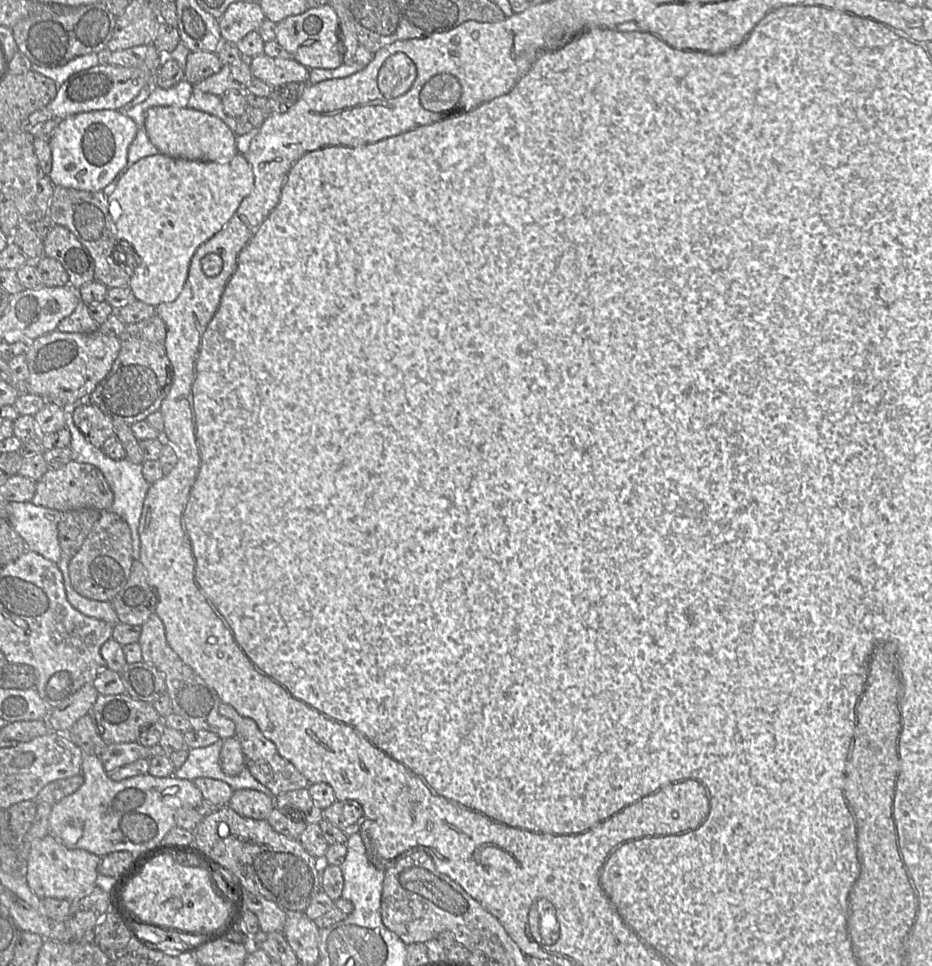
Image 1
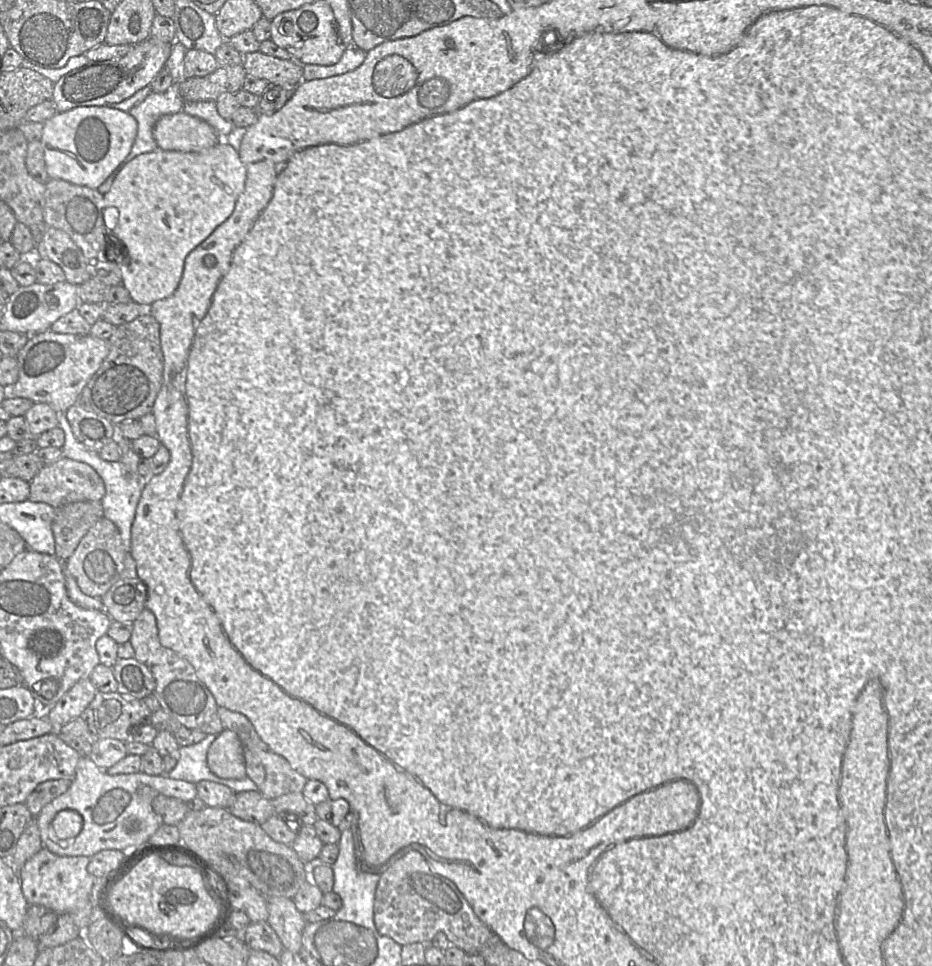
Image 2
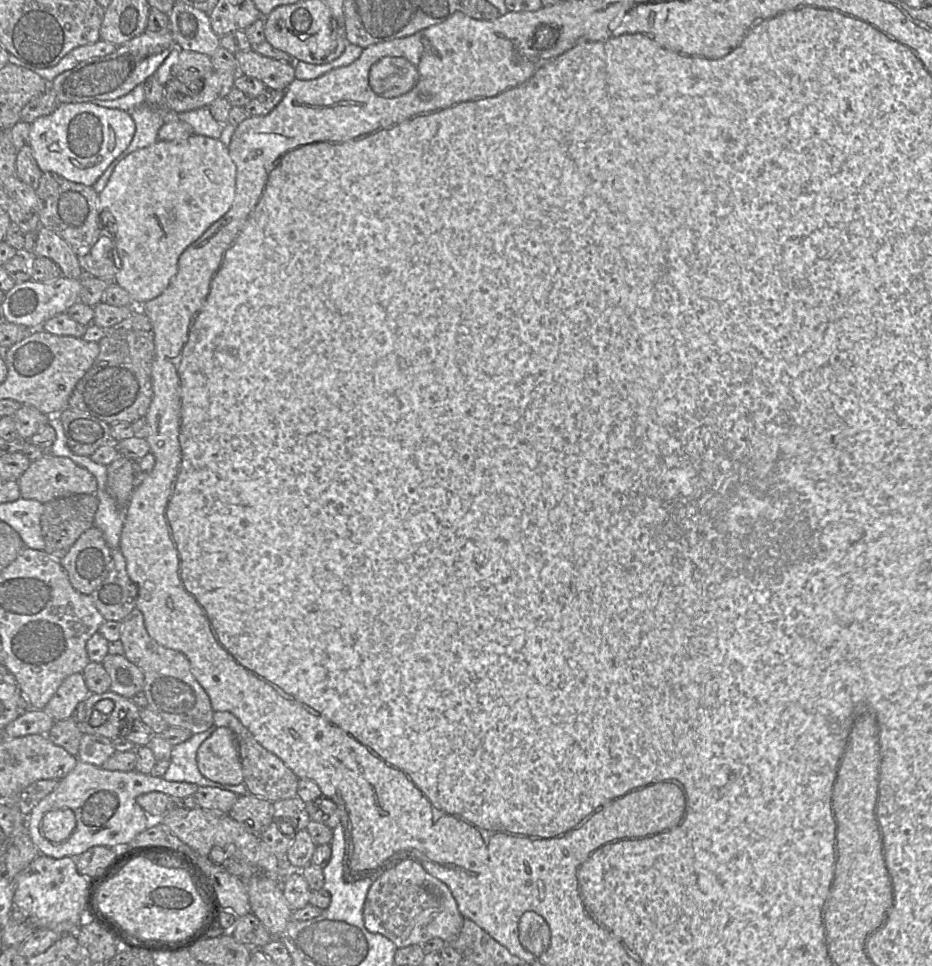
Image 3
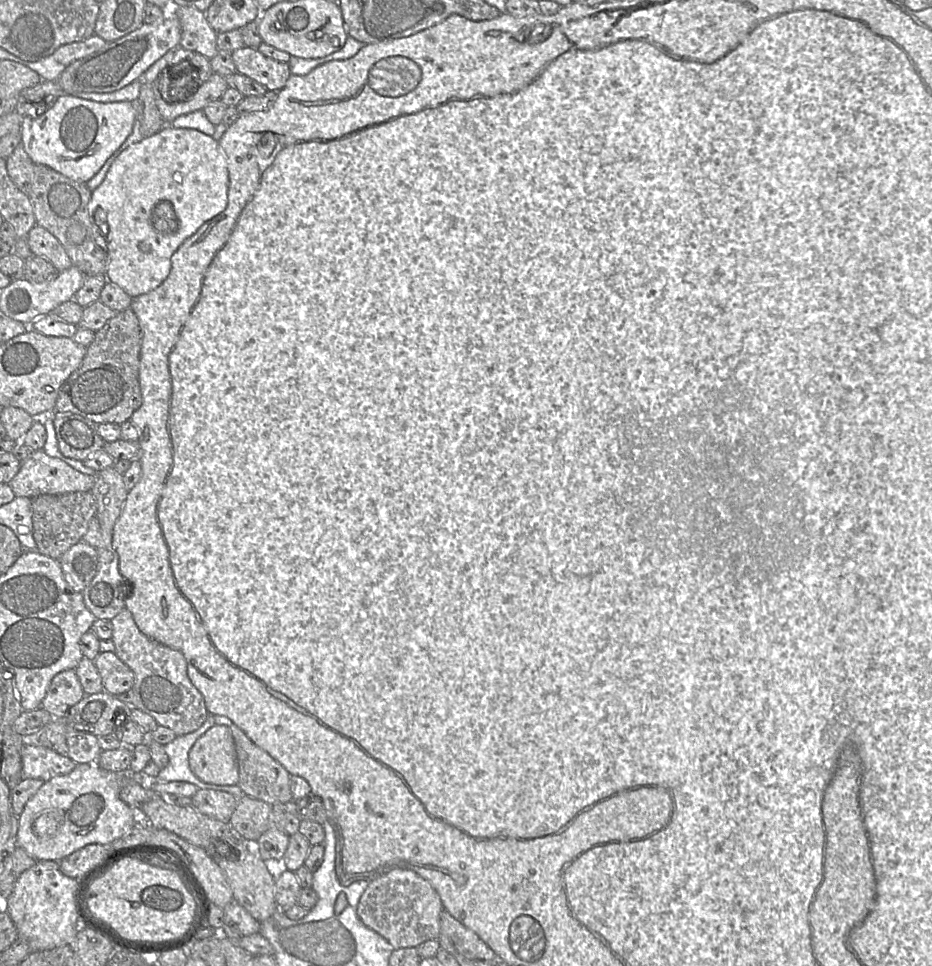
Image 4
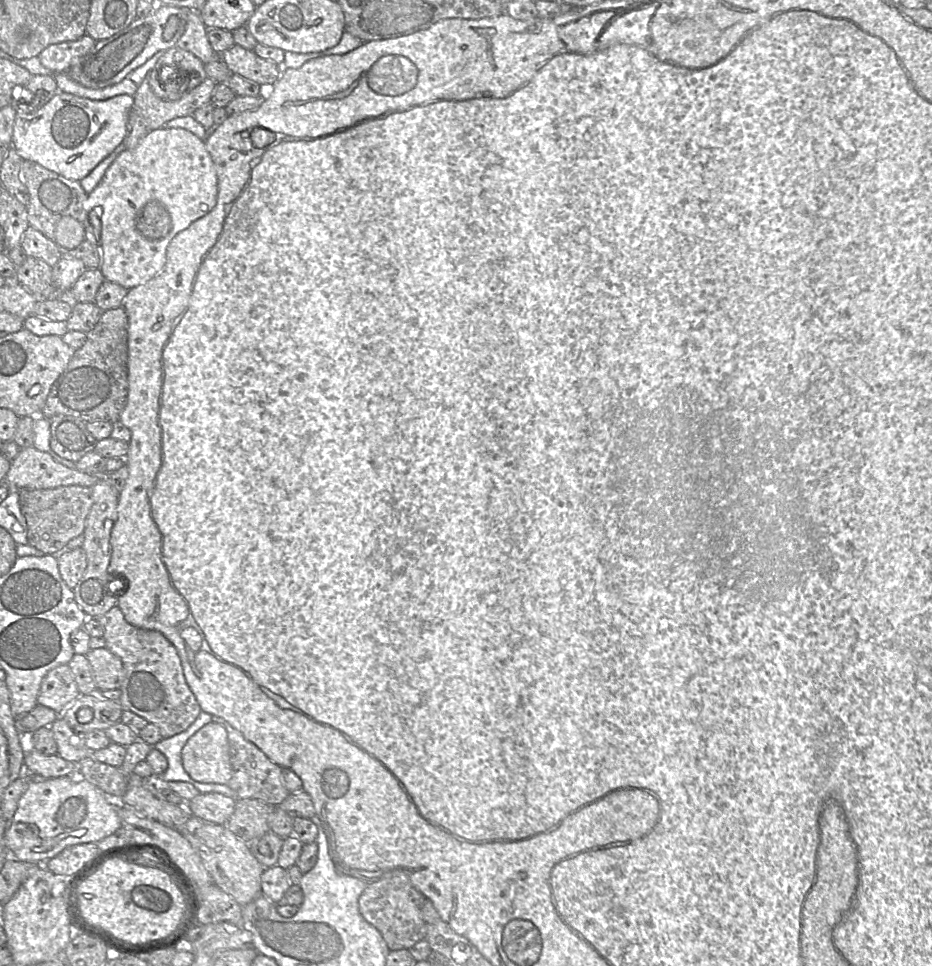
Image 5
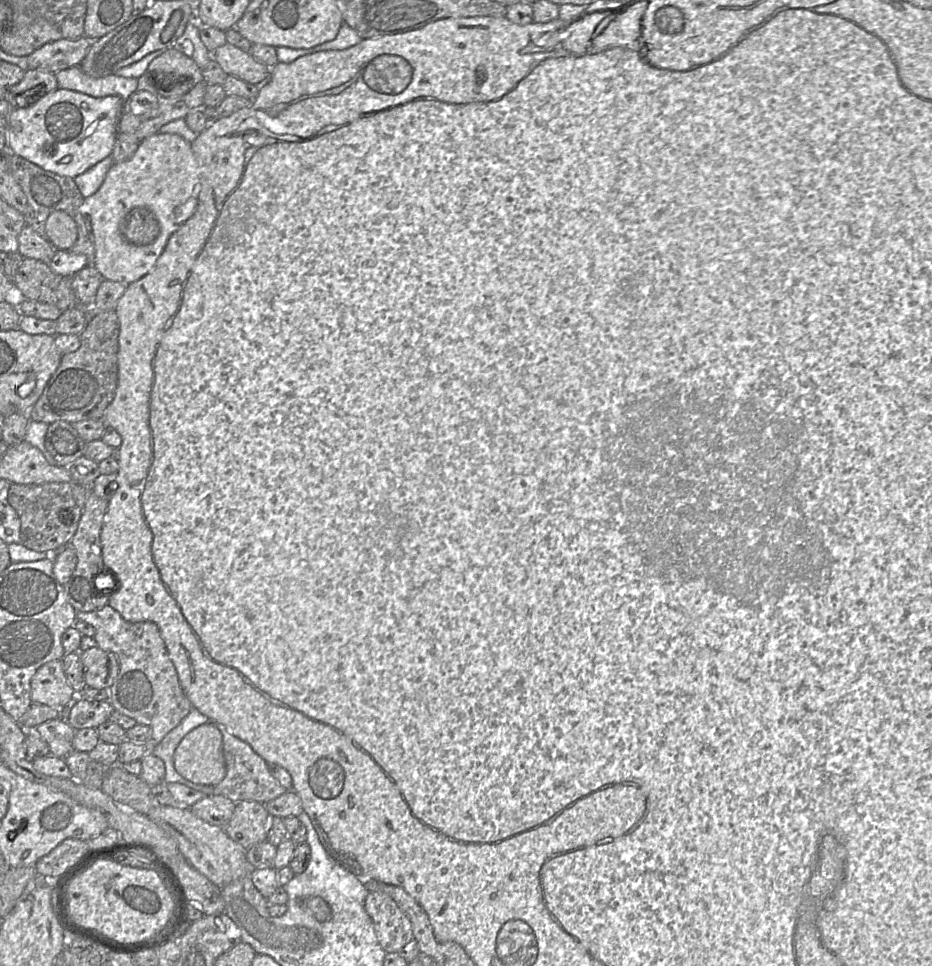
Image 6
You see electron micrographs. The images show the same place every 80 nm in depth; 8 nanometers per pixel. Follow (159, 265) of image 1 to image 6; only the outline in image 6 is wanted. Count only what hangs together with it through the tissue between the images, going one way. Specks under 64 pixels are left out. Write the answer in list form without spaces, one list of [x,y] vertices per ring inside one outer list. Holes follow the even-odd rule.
[[[157,132],[141,140],[133,156],[125,161],[113,163],[100,188],[84,198],[80,212],[89,219],[95,243],[95,257],[92,264],[104,279],[118,281],[128,285],[146,275],[155,265],[163,252],[170,235],[185,221],[185,216],[176,214],[176,209],[190,197],[198,197],[201,190],[200,168],[192,150],[191,142],[173,133]],[[148,207],[157,217],[161,231],[159,236],[147,245],[135,245],[128,242],[120,232],[120,222],[133,208]]]

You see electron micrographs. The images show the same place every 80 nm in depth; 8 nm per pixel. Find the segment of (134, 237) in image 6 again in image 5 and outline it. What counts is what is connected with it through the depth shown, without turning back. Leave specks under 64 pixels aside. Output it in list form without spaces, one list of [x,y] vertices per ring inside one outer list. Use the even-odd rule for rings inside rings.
[[[151,201],[138,212],[136,228],[148,239],[160,239],[170,232],[172,219],[163,203]]]

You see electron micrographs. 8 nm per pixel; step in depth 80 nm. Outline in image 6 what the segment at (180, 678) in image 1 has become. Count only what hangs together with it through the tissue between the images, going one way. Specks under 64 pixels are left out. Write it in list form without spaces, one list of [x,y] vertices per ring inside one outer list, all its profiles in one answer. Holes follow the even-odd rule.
[[[109,604],[94,611],[78,611],[77,620],[94,626],[96,633],[93,637],[97,646],[116,655],[119,672],[110,686],[111,695],[106,701],[114,710],[134,719],[137,724],[147,725],[152,729],[151,739],[145,744],[147,754],[152,754],[155,746],[193,707],[180,685],[158,626],[149,621],[129,622]]]

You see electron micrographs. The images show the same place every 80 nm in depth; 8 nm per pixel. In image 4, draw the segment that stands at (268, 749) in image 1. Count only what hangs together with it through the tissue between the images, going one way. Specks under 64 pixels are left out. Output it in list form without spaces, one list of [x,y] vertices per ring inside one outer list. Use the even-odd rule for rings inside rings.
[[[213,715],[213,721],[214,725],[227,726],[233,735],[239,773],[237,786],[242,790],[245,796],[262,800],[271,806],[293,800],[290,785],[291,775],[283,765],[254,744],[246,734],[226,716]]]

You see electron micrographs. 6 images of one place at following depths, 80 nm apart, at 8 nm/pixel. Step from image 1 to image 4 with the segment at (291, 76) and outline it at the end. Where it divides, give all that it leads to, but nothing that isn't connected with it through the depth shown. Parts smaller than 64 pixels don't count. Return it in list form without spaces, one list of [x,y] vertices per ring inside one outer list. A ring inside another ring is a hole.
[[[244,46],[231,56],[237,73],[255,80],[268,91],[278,92],[291,76],[289,64],[266,57],[256,48]]]

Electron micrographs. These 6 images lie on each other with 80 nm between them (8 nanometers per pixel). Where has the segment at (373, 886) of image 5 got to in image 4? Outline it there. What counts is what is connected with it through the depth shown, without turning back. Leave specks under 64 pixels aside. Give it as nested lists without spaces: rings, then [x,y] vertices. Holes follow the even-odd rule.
[[[393,869],[369,883],[359,900],[357,914],[367,927],[383,936],[397,950],[438,939],[443,910],[439,894],[427,880],[412,870]]]

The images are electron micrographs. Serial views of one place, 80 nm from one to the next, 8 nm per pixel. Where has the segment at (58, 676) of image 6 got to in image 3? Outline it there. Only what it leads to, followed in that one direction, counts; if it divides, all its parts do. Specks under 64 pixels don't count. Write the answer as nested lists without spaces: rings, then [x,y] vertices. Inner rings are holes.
[[[74,673],[64,679],[43,710],[54,721],[69,719],[73,717],[78,704],[90,694],[82,674]]]

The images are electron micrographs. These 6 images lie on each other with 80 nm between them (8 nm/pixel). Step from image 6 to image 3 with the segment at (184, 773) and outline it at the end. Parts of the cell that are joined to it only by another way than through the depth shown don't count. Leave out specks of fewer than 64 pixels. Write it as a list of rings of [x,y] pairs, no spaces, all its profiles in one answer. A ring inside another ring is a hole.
[[[217,727],[197,750],[197,766],[207,779],[225,785],[243,783],[239,745],[234,732]]]

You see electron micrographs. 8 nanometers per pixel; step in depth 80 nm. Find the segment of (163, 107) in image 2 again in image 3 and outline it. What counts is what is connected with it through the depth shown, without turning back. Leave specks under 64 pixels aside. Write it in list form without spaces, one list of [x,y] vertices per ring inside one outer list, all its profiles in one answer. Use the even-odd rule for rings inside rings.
[[[142,103],[128,112],[135,121],[136,130],[128,147],[119,155],[119,162],[131,152],[155,143],[161,126],[178,114],[165,107],[156,107],[147,103]]]

